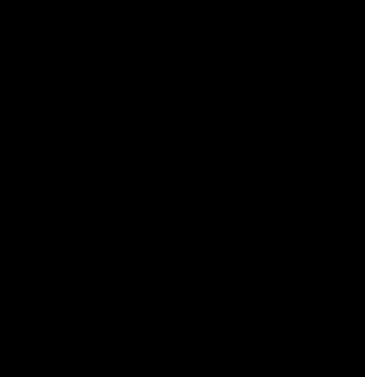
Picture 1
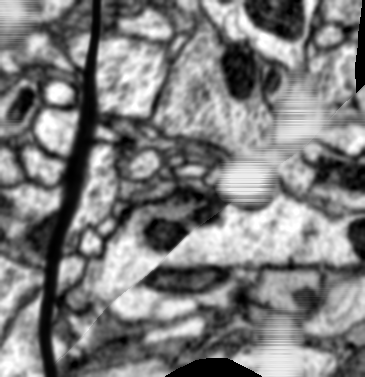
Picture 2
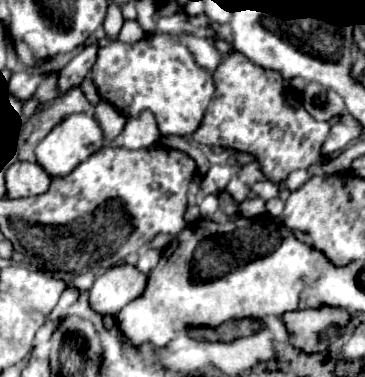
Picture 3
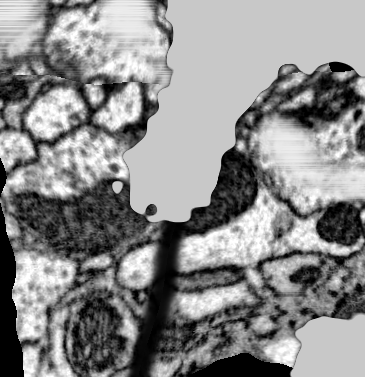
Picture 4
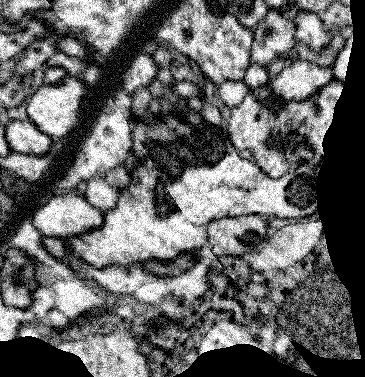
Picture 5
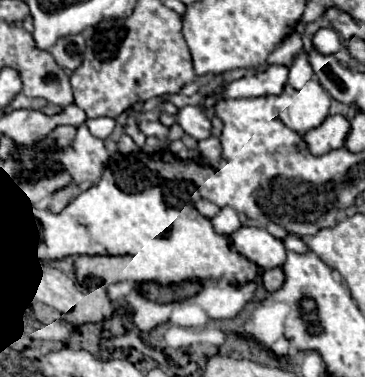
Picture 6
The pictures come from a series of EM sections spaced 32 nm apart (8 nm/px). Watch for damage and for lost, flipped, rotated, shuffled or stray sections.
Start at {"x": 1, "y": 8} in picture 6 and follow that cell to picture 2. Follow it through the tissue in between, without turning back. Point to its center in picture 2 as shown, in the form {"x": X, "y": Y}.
{"x": 328, "y": 36}

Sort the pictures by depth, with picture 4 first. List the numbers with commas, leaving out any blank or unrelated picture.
4, 3, 5, 6, 2

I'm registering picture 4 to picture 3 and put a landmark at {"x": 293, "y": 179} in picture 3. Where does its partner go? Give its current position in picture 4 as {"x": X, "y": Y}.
{"x": 250, "y": 117}

